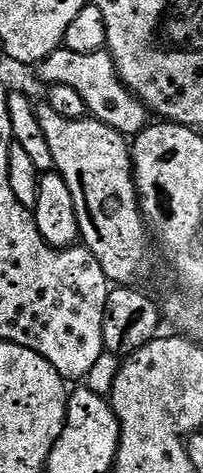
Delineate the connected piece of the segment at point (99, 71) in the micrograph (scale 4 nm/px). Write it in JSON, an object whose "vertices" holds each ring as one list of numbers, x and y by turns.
{"vertices":[[64,47,56,49,47,59,40,62,41,77,46,86,66,85,72,87,83,103,87,103,89,113,107,127,122,135,136,135,141,133,146,125,150,124,151,114,143,102,135,96,121,81,112,55,107,51,79,55,79,51,71,51]]}

